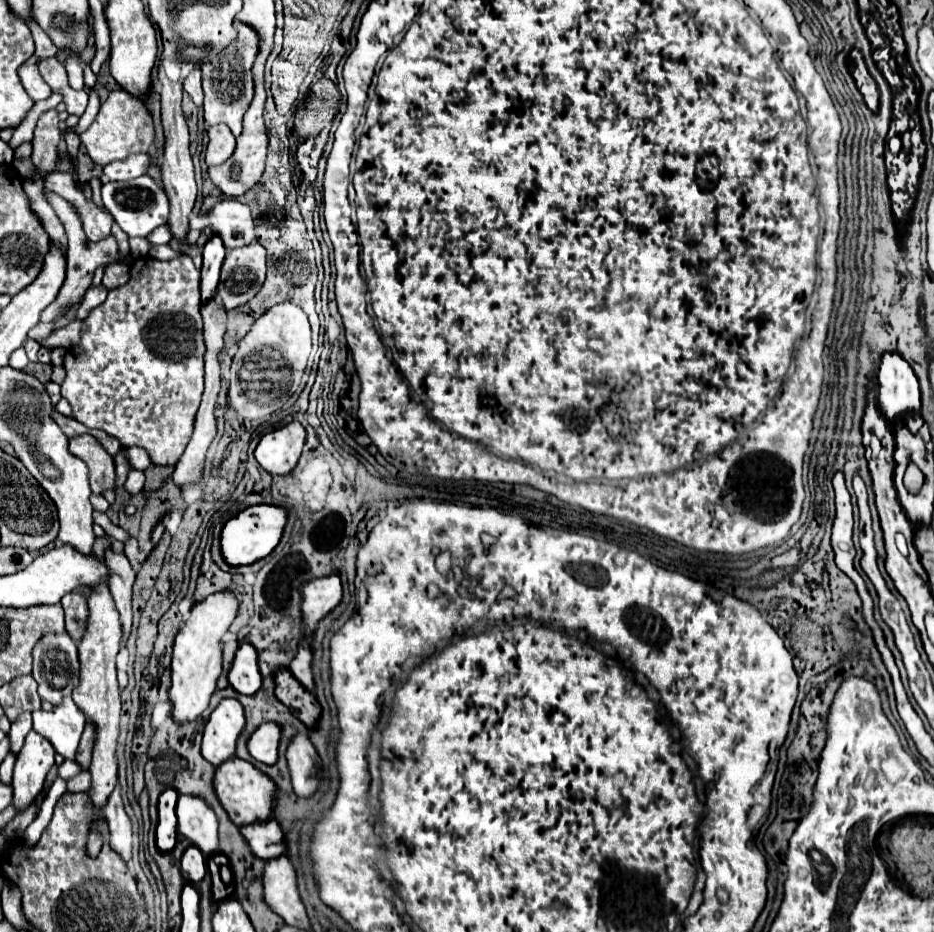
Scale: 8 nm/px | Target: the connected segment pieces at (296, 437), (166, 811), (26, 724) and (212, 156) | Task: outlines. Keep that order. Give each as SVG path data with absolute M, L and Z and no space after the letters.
M291 421L289 425L261 437L255 449L255 459L271 475L287 475L295 469L301 457L305 437L307 433L303 425L299 421Z
M169 787L159 797L159 825L157 825L157 847L159 851L171 851L177 845L177 791Z
M23 713L23 715L19 715L17 721L11 723L11 731L7 735L11 737L11 751L13 753L17 753L23 747L29 731L31 731L31 713Z
M213 125L209 127L207 135L209 135L209 143L205 149L205 163L221 165L235 151L235 137L227 125Z

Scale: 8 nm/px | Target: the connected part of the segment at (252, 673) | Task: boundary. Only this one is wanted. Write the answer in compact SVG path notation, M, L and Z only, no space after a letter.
M243 643L235 655L233 667L229 671L229 683L237 693L255 695L261 689L259 655L251 643Z

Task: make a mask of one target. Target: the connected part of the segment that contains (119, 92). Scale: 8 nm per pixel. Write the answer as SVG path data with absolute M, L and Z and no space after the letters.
M115 89L109 93L107 101L101 105L97 119L91 127L79 135L81 143L87 147L89 157L99 163L101 167L111 161L123 161L129 155L149 153L155 145L155 129L153 129L153 115L147 103L125 89Z

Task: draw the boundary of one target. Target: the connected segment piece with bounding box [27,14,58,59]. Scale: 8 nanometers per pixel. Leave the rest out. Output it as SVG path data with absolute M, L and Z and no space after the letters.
M31 14L31 19L27 22L35 43L35 56L39 59L53 57L57 54L58 49L55 47L50 37L39 27Z

